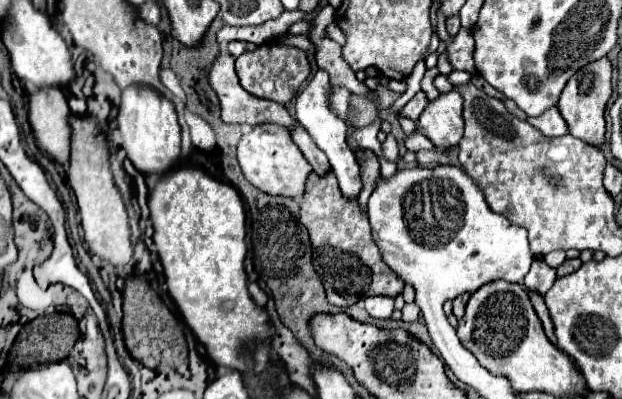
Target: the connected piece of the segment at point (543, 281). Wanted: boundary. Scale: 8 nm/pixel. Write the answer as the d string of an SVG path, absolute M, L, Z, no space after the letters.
M534 260L530 272L524 278L524 286L528 290L536 290L540 294L546 294L546 290L552 286L556 280L556 270L550 268L544 260Z

